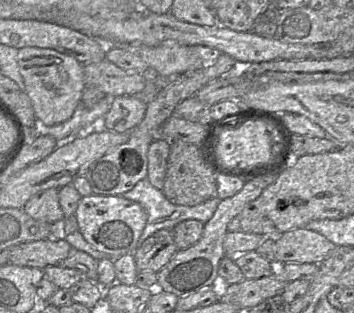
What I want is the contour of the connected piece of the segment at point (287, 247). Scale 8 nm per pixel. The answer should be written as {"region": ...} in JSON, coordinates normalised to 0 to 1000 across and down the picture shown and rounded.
{"region":[[[867,728],[799,744],[777,780],[780,850],[814,840],[907,840],[946,783],[912,751]]]}

